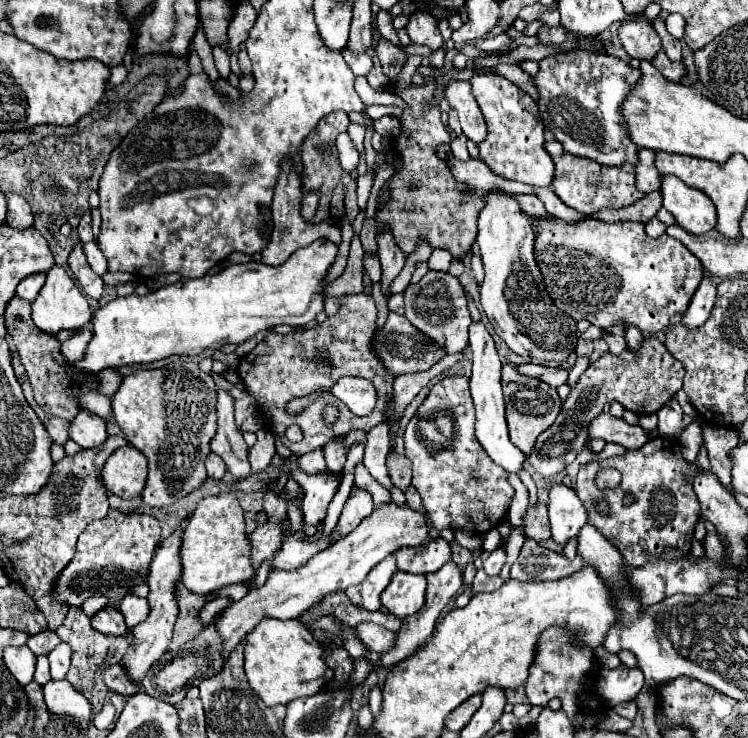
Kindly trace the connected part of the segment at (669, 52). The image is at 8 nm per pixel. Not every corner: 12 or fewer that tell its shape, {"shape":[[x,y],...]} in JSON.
{"shape":[[654,20],[662,50],[672,62],[680,62],[682,42],[668,34],[664,22]]}

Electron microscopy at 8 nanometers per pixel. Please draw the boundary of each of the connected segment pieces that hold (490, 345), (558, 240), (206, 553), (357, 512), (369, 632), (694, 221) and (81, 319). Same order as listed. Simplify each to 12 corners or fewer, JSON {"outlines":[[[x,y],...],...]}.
{"outlines":[[[482,320],[470,324],[476,436],[498,466],[522,470],[508,438],[502,362]],[[642,222],[536,224],[536,262],[576,322],[668,328],[704,278]],[[236,494],[188,518],[182,584],[196,596],[254,576]],[[354,486],[328,546],[350,534],[374,508],[372,494]],[[360,624],[358,634],[378,654],[392,650],[394,632]],[[662,176],[662,204],[690,234],[716,226],[712,200]],[[64,268],[48,272],[32,320],[46,334],[92,320],[88,300]]]}

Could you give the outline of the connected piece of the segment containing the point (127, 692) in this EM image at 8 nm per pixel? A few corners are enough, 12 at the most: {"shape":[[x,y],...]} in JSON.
{"shape":[[122,664],[104,672],[110,690],[132,696],[140,684],[130,682]]}

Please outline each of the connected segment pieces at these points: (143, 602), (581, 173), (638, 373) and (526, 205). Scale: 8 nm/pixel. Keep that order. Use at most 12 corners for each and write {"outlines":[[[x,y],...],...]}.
{"outlines":[[[128,594],[120,602],[126,626],[132,630],[150,614],[146,598]],[[564,152],[550,188],[564,204],[592,216],[644,198],[634,166],[602,166]],[[656,338],[604,354],[564,400],[528,462],[560,474],[586,426],[618,400],[640,416],[682,388],[682,364]],[[518,194],[522,212],[532,222],[552,218],[542,200],[532,194]]]}

